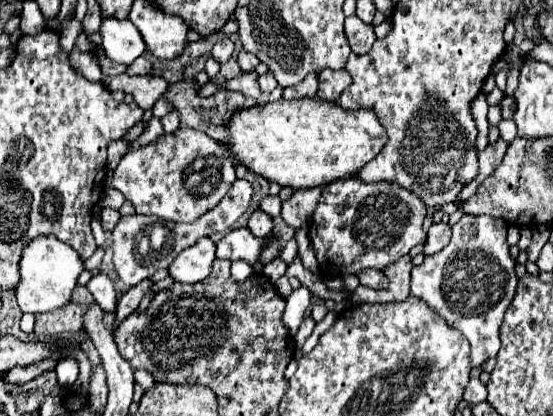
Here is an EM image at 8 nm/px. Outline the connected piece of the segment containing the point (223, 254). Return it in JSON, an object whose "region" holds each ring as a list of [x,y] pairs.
{"region":[[[240,227],[240,229],[230,231],[216,243],[216,257],[230,259],[230,261],[242,259],[242,261],[250,263],[250,267],[256,273],[260,273],[264,269],[262,251],[266,247],[270,247],[272,241],[274,241],[274,233],[270,233],[266,237],[254,237],[248,227]]]}

